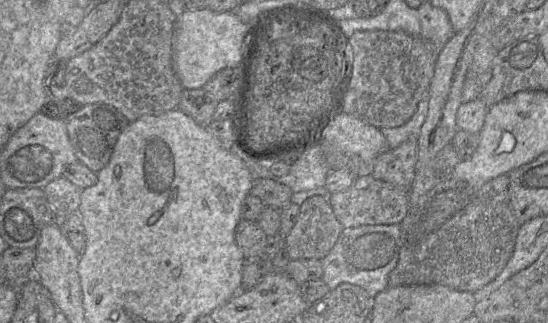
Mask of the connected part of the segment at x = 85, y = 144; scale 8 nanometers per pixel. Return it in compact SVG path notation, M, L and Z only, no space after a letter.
M105 103L84 105L71 114L65 122L77 161L96 173L108 164L120 134L131 123L118 109Z

